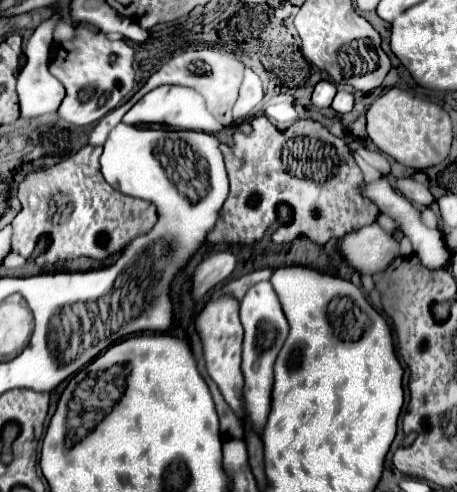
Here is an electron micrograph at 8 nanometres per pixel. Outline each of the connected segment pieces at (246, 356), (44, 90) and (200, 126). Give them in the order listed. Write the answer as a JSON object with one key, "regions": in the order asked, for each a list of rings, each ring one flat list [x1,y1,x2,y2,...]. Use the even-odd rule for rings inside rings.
{"regions":[[[260,282,248,290,240,302,240,320,244,326,244,354,242,354,242,374,244,374,244,406,250,426,262,434,266,418,270,412,270,394,274,384,274,362,288,336,288,320,282,312,278,294,270,282]],[[56,16,42,22,34,30,32,38,26,44,26,50,24,50,26,64,18,74,18,96,20,96,20,116,22,118,36,118,36,116,42,116,42,114,48,114,48,112,56,112,58,106,62,104,64,96,66,96,66,90,64,90,62,82,56,80,49,72,50,42,52,42,54,24,56,24]],[[160,86,148,92,126,112,124,122,126,124,166,124,176,130,196,130,208,134,218,134,224,128,212,114,208,114,204,98,196,94,192,88,184,88,184,86]]]}

